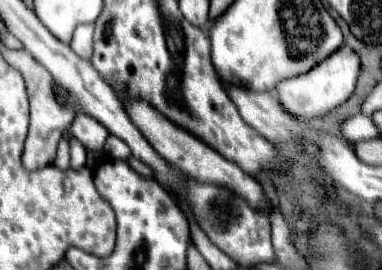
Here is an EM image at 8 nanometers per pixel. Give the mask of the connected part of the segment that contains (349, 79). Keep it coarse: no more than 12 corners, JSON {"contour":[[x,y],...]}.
{"contour":[[348,46],[276,86],[280,106],[318,118],[354,92],[360,58]]}

